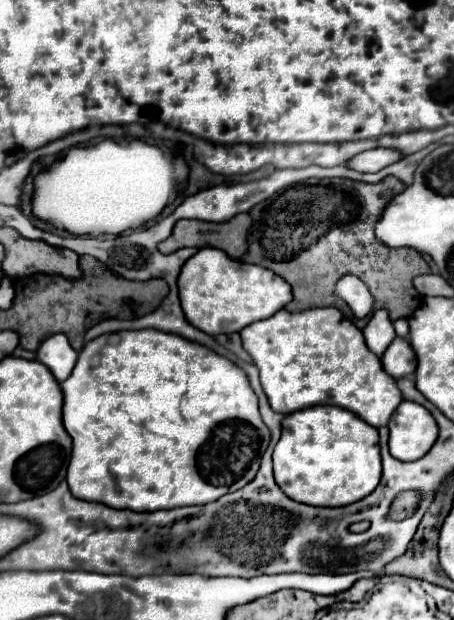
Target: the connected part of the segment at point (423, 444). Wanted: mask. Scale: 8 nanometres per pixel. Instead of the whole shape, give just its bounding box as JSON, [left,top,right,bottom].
[390,401,438,461]

